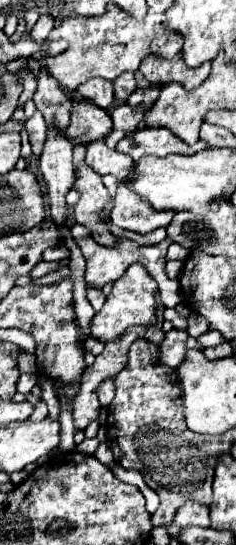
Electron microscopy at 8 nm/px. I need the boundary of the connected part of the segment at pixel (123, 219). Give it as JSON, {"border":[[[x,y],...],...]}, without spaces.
{"border":[[[123,182],[118,183],[116,200],[111,210],[111,222],[137,234],[149,234],[161,226],[167,226],[173,218],[173,212],[153,210],[149,204],[145,204],[145,200],[139,200],[139,196],[131,192]]]}

